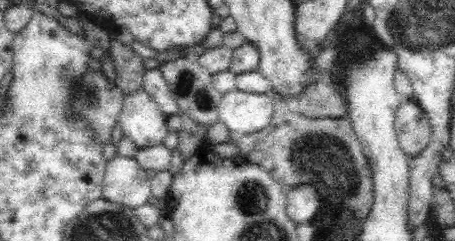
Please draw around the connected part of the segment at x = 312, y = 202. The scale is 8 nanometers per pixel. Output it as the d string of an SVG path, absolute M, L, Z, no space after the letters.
M302 183L287 189L286 212L296 223L302 224L320 215L322 202L314 183Z

